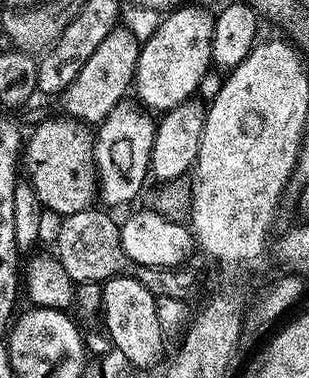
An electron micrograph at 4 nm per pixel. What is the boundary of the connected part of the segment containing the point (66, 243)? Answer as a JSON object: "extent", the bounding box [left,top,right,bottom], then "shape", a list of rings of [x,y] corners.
{"extent":[55,207,127,283],"shape":[[[90,207],[62,216],[59,227],[59,239],[55,246],[57,261],[71,275],[75,283],[100,282],[104,283],[111,277],[116,277],[127,265],[127,258],[121,246],[121,227],[112,221],[101,207]]]}

